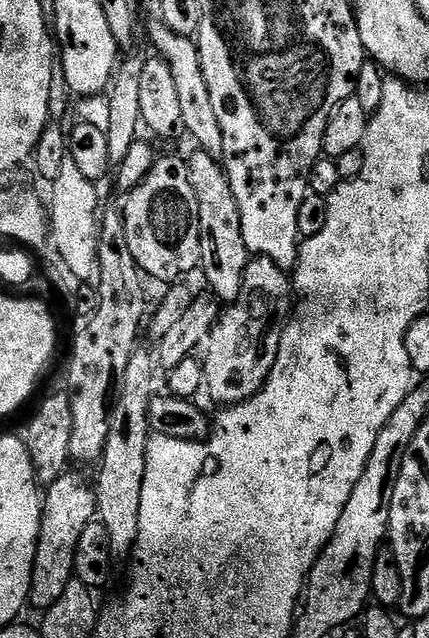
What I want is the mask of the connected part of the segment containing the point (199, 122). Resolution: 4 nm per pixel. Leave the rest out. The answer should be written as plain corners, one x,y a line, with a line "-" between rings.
158,17
149,23
148,35
155,47
153,50
167,62
174,74
178,99
181,100
185,132
198,141
199,145
197,146
203,152
209,153
217,159
221,158
224,153
222,127
218,115
215,114
214,103
210,98
210,89
201,65
199,44
191,37
174,32
166,21

